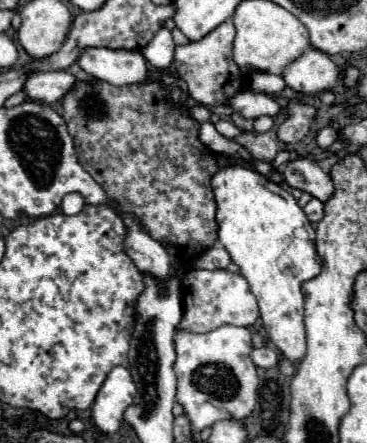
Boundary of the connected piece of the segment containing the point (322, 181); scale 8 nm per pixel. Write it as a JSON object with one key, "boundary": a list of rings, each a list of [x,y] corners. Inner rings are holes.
{"boundary":[[[297,158],[297,160],[289,162],[283,172],[283,180],[291,188],[303,190],[321,202],[327,202],[335,190],[331,176],[325,174],[315,162],[307,160],[307,158]]]}

